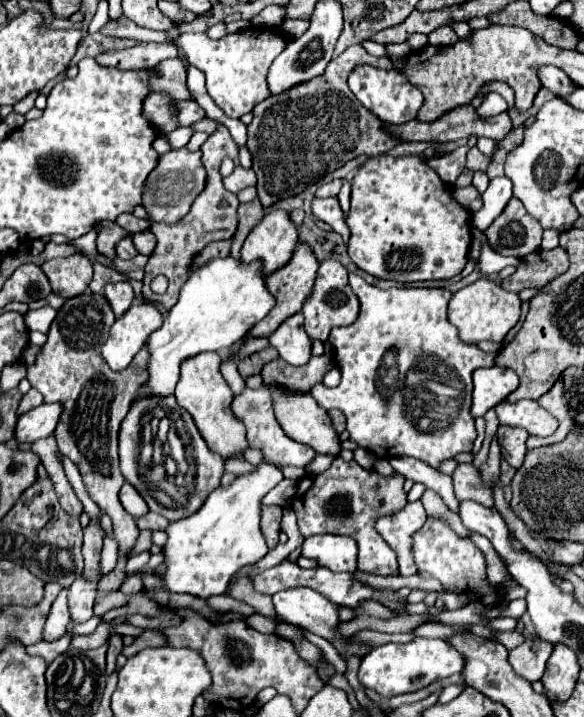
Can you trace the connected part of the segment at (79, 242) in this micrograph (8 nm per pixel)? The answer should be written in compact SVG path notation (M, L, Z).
M92 229L86 235L70 241L69 244L78 247L82 254L89 258L102 257L96 249L97 231Z

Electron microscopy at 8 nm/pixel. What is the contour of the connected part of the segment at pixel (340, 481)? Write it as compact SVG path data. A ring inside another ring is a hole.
M336 457L332 465L320 475L304 475L292 497L292 509L298 517L298 527L304 537L320 533L348 533L358 543L358 571L370 575L398 575L398 565L392 549L384 545L384 539L376 533L374 521L384 513L404 509L406 491L404 477L384 477L380 473L364 471L356 461L346 463Z

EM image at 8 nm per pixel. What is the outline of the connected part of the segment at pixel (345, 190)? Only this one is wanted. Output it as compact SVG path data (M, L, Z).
M344 181L340 193L338 193L338 201L340 201L340 207L344 211L344 219L348 217L348 211L350 211L350 183Z

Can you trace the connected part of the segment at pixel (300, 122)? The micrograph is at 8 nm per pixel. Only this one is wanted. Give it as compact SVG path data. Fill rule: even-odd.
M352 45L328 63L324 75L296 85L296 97L268 97L254 107L246 147L254 157L252 169L258 177L256 189L264 207L302 193L358 155L376 157L398 143L382 129L382 121L376 121L348 89L346 79L360 65L390 69L392 61L388 57L372 57L362 45Z

